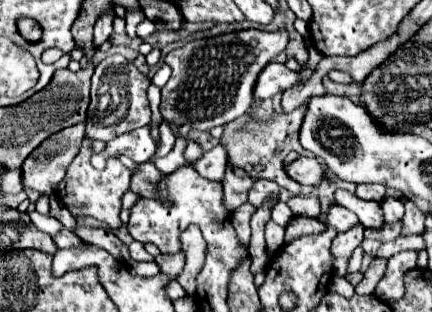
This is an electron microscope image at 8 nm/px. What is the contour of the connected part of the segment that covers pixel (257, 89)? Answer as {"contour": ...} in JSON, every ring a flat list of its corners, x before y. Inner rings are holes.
{"contour":[[310,47,310,61,308,67,304,67,300,73,290,71,286,65,278,65,278,63,268,63,254,85,254,99,270,99,274,97,278,91,284,91,288,87,292,87,294,83,298,83,298,79,306,77,306,75,314,75,314,63,318,63,322,55,318,55,318,51,314,51,314,47]]}

